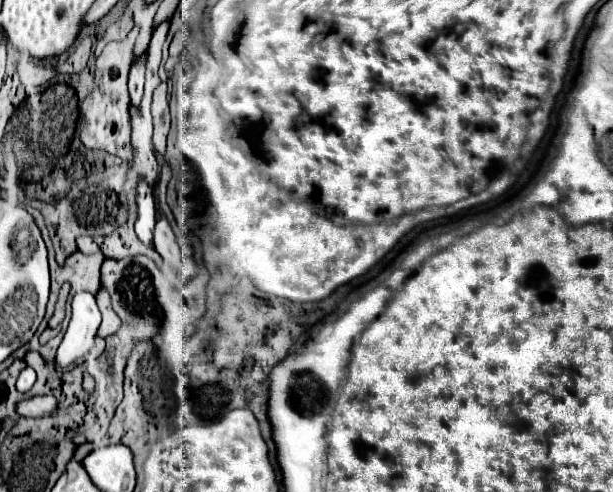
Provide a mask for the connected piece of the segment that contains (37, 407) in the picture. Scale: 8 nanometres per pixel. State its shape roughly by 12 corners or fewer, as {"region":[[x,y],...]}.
{"region":[[53,395],[21,401],[17,411],[23,417],[49,417],[59,401]]}

